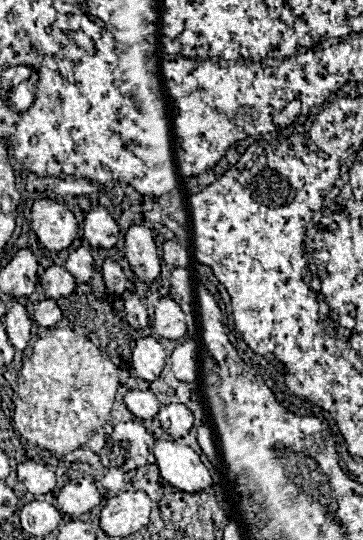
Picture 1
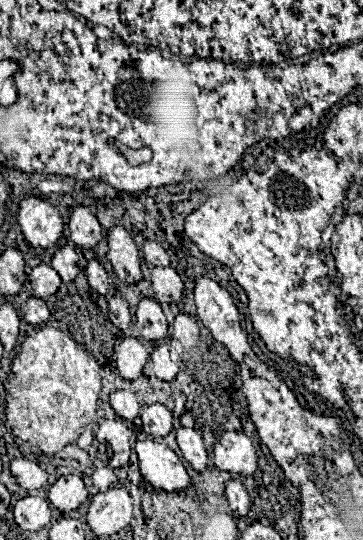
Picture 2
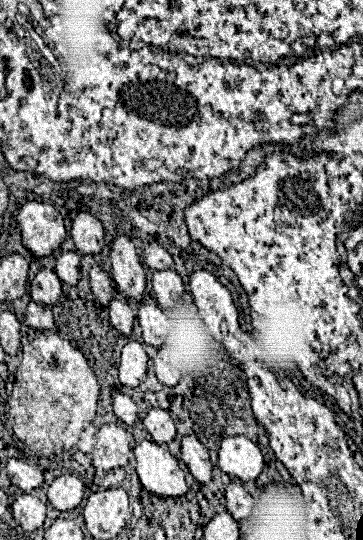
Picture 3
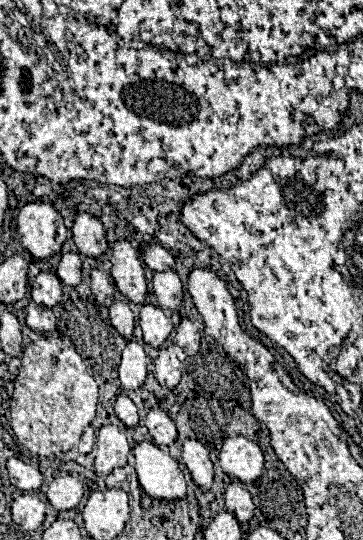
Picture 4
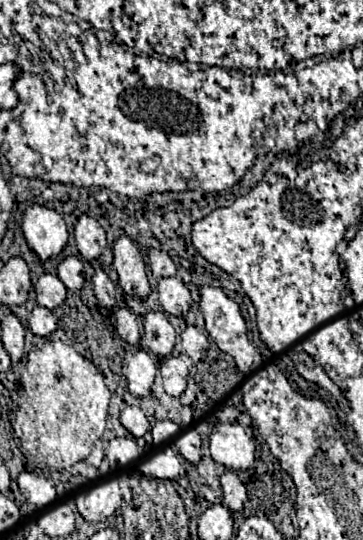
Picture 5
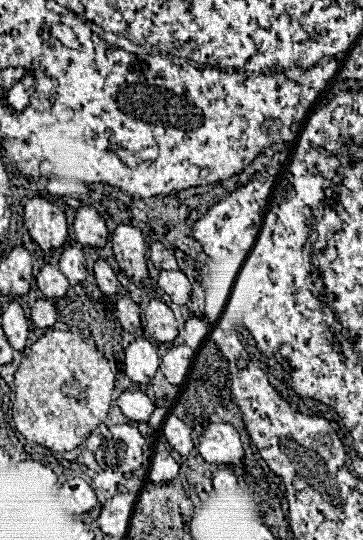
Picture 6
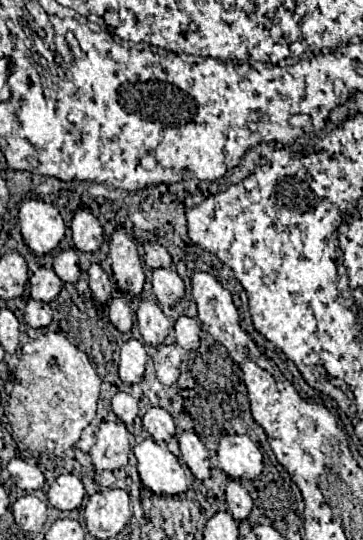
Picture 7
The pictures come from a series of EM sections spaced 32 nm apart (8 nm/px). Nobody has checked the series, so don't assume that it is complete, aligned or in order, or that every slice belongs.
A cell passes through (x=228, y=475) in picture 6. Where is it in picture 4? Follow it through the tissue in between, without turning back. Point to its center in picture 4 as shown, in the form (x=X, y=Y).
(x=239, y=502)

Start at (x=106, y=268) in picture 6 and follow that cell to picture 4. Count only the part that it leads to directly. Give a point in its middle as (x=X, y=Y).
(x=102, y=287)

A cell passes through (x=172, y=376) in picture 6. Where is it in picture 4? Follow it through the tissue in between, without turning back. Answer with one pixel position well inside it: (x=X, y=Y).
(x=168, y=371)

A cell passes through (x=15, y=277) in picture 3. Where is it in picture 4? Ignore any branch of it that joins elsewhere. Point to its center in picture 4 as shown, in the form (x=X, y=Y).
(x=8, y=284)

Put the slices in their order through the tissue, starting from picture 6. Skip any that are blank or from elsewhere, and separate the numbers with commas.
6, 1, 2, 5, 7, 3, 4

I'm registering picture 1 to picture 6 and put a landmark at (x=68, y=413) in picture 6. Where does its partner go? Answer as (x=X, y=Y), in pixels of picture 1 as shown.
(x=70, y=412)

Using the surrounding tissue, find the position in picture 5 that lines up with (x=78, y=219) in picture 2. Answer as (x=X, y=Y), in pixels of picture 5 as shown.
(x=82, y=226)

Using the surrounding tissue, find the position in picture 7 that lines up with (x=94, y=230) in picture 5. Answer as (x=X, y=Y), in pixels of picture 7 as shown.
(x=90, y=223)

